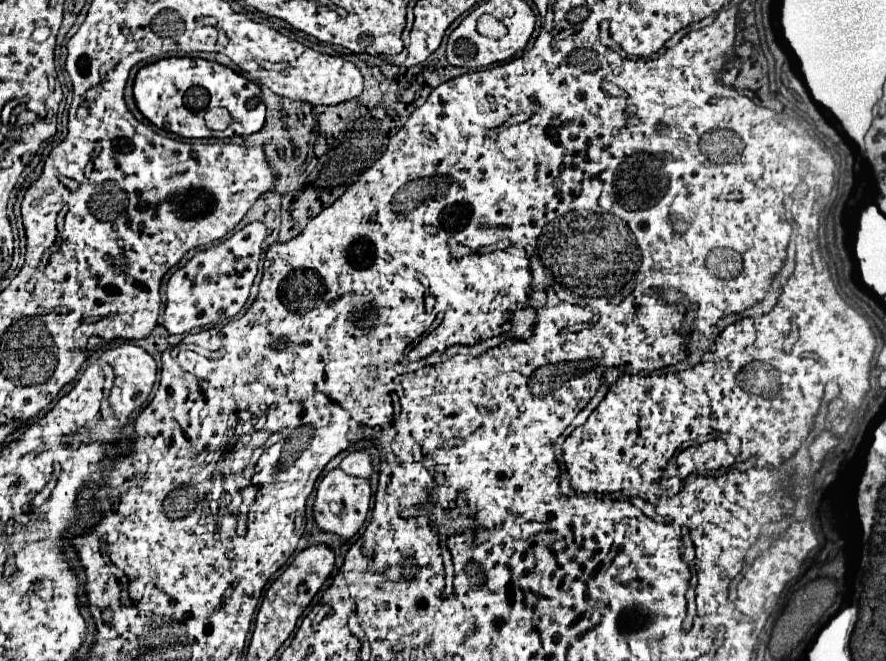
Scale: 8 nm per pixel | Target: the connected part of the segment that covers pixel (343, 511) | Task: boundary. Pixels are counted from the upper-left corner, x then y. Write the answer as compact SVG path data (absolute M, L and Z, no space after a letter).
M336 468L336 470L330 470L322 478L322 482L316 490L312 514L314 514L316 526L322 532L332 532L332 534L340 536L342 540L350 540L366 522L368 508L370 508L370 484L368 484L368 480L344 474L344 470Z

